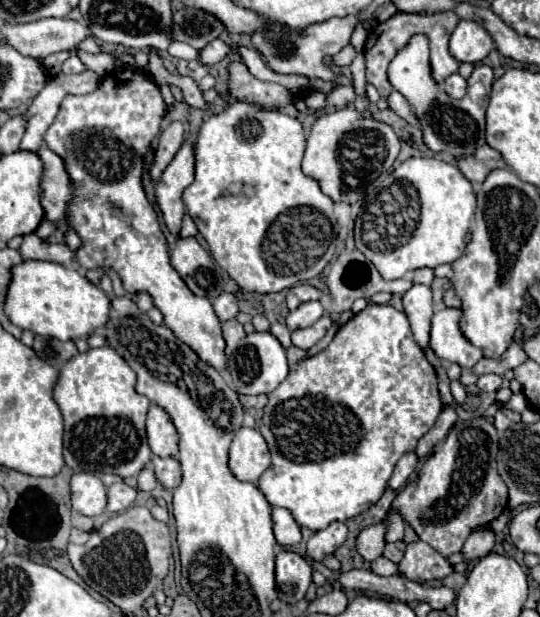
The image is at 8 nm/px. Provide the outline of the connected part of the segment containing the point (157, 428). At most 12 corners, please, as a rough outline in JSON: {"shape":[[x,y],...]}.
{"shape":[[157,404],[147,414],[153,454],[177,456],[179,434]]}

